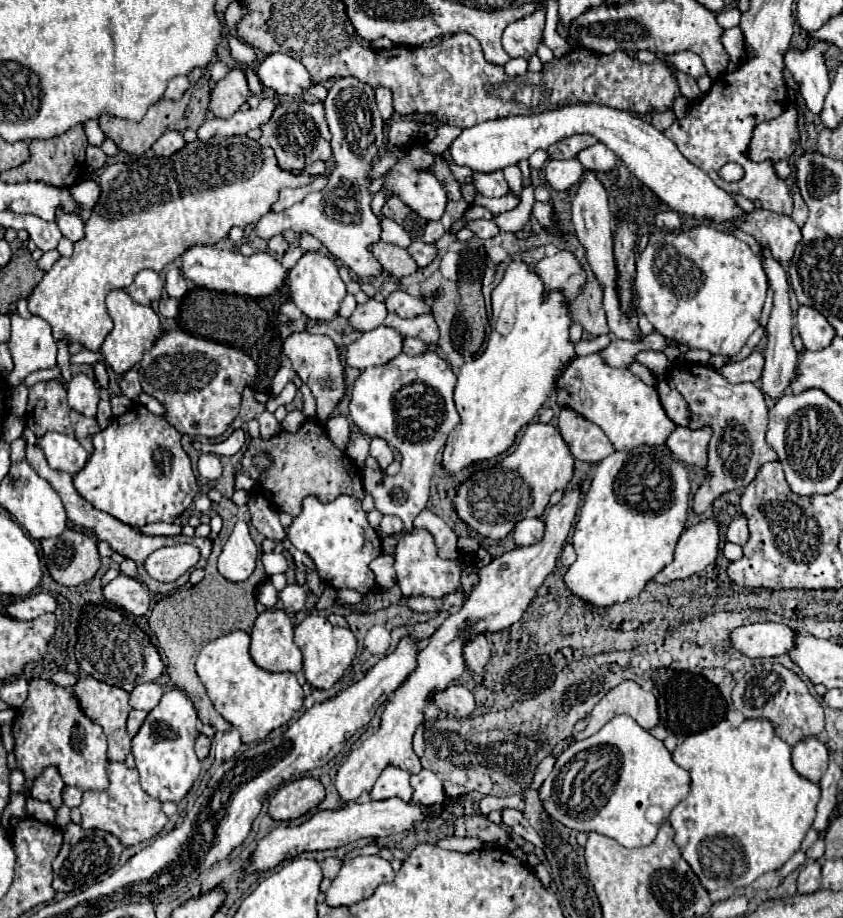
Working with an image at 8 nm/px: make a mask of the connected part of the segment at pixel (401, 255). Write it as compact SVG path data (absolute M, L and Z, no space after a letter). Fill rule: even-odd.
M379 242L375 246L371 246L371 252L377 256L377 260L383 264L383 268L387 268L393 276L409 276L417 272L417 264L415 260L411 260L411 256L407 256L405 248L399 248L395 244L385 244Z

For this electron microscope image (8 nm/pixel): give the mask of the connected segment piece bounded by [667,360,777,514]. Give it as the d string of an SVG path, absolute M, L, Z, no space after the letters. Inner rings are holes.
M689 360L669 366L667 384L669 388L675 388L687 400L687 408L691 408L687 428L709 426L713 430L707 450L709 460L705 468L705 482L693 498L693 512L701 514L721 494L747 488L765 462L777 460L775 450L765 442L767 404L757 384L731 384L721 372L715 372L713 366L695 364Z

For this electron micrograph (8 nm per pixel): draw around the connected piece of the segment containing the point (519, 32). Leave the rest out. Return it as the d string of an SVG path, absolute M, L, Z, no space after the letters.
M539 8L535 14L509 24L503 32L503 48L511 58L523 56L531 58L537 46L541 44L545 26L545 8Z

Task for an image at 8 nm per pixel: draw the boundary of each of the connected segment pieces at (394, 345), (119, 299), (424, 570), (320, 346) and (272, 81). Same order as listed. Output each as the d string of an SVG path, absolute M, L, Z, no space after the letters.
M379 326L371 332L363 332L359 340L349 344L345 360L359 370L385 364L403 352L403 340L405 336L395 328Z
M113 290L107 296L107 310L109 316L115 322L115 328L107 334L103 346L101 346L101 354L105 356L105 362L117 372L123 374L129 368L133 368L135 364L141 362L141 356L145 350L149 350L155 342L155 338L161 332L161 322L159 316L153 312L151 306L143 306L131 300L131 296L125 290Z
M413 528L411 532L403 534L395 546L395 572L397 584L401 588L401 596L429 596L429 598L443 598L455 588L459 588L459 576L467 564L475 564L475 552L459 552L455 560L443 560L435 548L435 538L429 532L421 532Z
M295 332L291 334L283 344L283 354L291 360L293 370L297 376L311 388L315 400L317 400L317 418L325 420L331 416L335 406L345 396L345 366L341 360L341 352L337 344L329 336L317 336L307 332Z
M281 52L269 54L257 64L257 76L265 88L275 90L277 96L301 96L307 102L323 102L327 90L321 84L311 84L305 66Z

